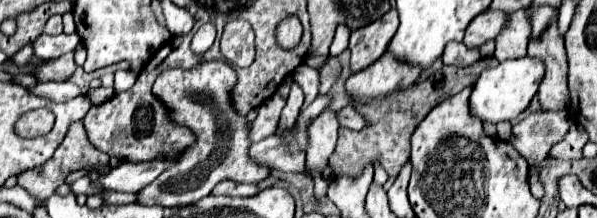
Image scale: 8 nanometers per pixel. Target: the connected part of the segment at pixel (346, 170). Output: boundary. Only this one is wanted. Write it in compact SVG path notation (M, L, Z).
M489 57L489 59L479 59L469 67L443 67L437 73L429 75L425 81L415 83L409 89L399 91L397 95L391 95L387 99L377 99L373 103L367 105L359 105L357 111L367 119L367 125L361 131L353 131L353 129L339 129L339 141L335 147L335 153L331 155L331 169L335 173L335 177L351 177L357 179L363 169L367 165L373 165L375 161L381 163L381 167L389 173L389 181L393 181L403 163L409 159L409 151L411 151L411 135L415 131L415 127L421 123L421 119L427 115L427 111L431 111L431 107L439 105L443 99L459 93L463 87L473 85L481 71L495 67L497 59Z

